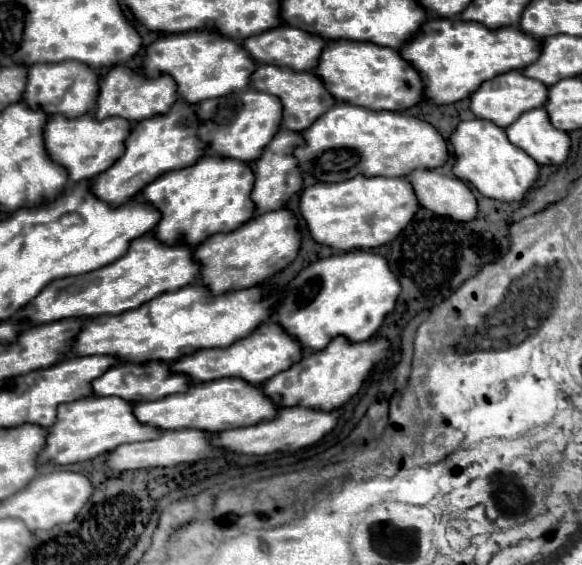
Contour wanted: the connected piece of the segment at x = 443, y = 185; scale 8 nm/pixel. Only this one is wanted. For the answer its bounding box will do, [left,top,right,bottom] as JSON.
[406,171,478,221]

